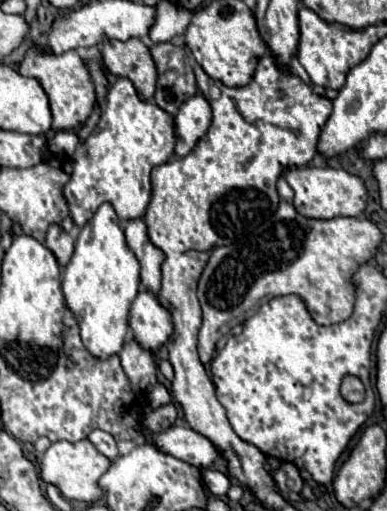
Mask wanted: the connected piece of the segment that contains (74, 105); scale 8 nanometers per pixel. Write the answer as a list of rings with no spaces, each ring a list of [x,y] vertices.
[[[30,50],[24,54],[24,60],[20,62],[20,74],[34,76],[40,80],[44,92],[50,98],[54,130],[76,130],[86,122],[86,118],[94,110],[94,104],[96,104],[94,84],[92,84],[92,78],[90,78],[90,72],[84,60],[78,56],[76,50],[68,50],[64,54]]]

